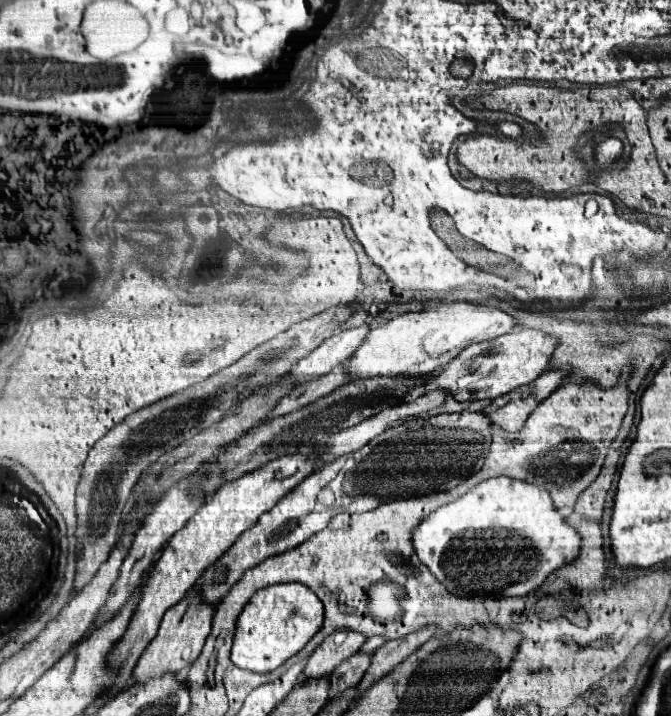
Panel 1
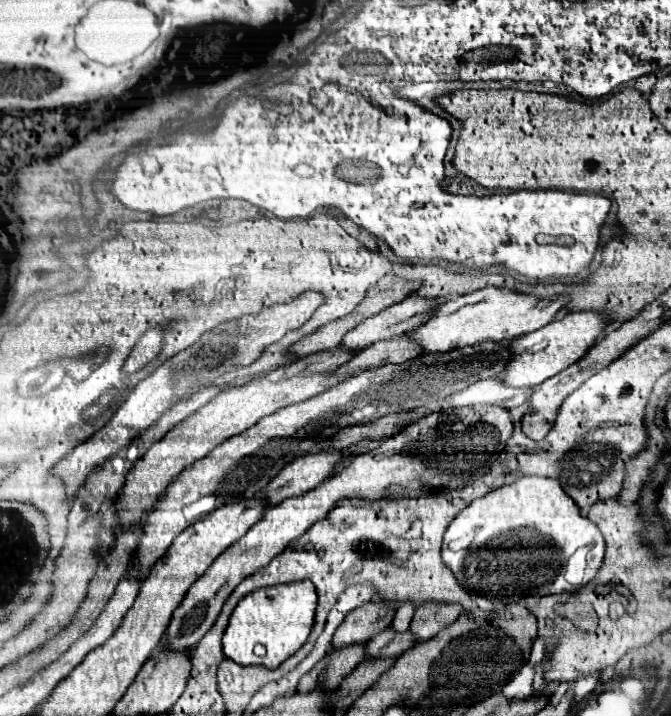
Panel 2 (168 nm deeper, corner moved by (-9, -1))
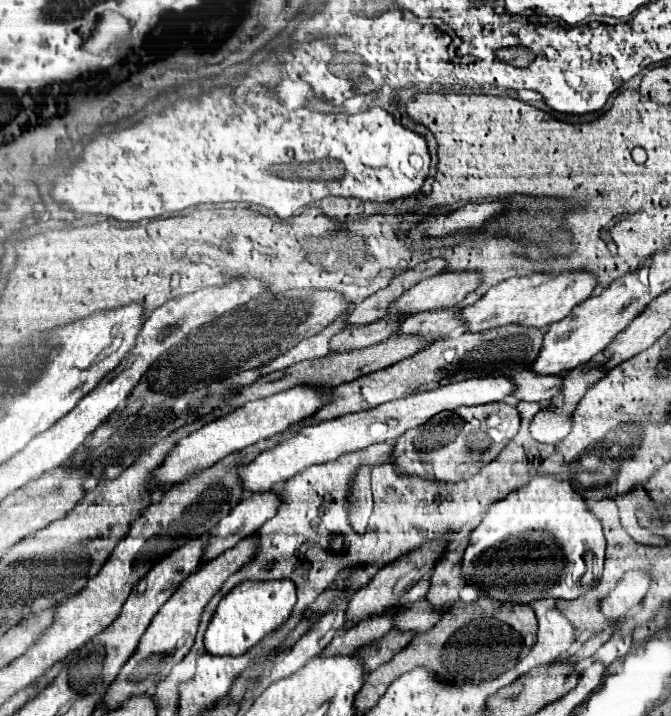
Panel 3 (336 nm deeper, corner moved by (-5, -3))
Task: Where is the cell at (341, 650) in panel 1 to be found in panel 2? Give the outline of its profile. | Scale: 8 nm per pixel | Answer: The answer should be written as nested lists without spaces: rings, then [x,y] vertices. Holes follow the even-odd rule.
[[[372,598],[368,604],[354,608],[344,618],[344,622],[338,626],[338,630],[334,634],[332,646],[338,650],[342,646],[368,642],[374,634],[378,634],[390,626],[394,612],[396,610],[388,610],[388,606],[384,606],[380,602],[380,598]]]

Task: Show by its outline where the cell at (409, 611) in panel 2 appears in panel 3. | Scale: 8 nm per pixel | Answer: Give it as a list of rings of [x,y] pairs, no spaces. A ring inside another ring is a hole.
[[[422,578],[420,582],[416,582],[406,594],[404,594],[404,602],[418,602],[426,596],[428,592],[428,584],[430,584],[430,578]]]

